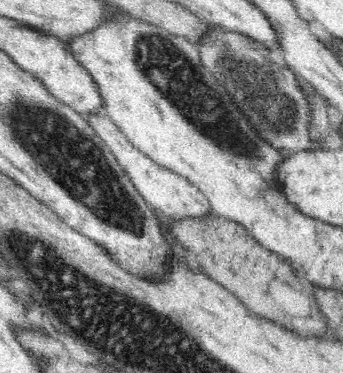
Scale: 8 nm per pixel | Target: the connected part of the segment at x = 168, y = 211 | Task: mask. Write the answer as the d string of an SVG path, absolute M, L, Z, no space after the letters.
M104 111L92 113L86 116L86 119L92 125L92 128L94 128L96 134L104 141L104 144L107 144L107 147L113 152L120 168L130 177L134 188L144 198L146 205L150 209L158 210L160 214L170 216L173 219L205 217L212 213L207 198L187 178L154 162L139 148L136 148Z

